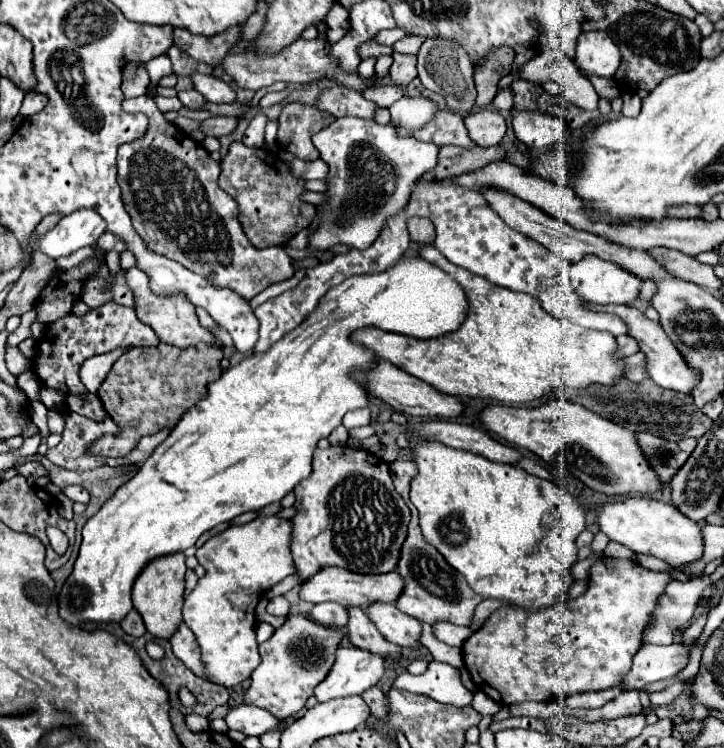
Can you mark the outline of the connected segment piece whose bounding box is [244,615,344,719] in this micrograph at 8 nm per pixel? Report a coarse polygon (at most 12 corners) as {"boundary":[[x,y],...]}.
{"boundary":[[304,615],[260,645],[244,703],[298,713],[342,637]]}

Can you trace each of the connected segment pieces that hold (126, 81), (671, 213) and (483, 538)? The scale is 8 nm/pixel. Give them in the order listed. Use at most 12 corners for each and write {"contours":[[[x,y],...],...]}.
{"contours":[[[130,63],[122,75],[122,93],[140,97],[150,83],[146,63]],[[676,205],[668,217],[692,219],[700,215],[698,205]],[[412,445],[428,543],[484,599],[558,605],[580,503],[552,481]]]}

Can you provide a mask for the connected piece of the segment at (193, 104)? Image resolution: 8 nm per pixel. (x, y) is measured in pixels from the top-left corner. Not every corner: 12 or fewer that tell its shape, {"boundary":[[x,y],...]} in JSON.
{"boundary":[[196,89],[180,91],[178,99],[190,109],[208,103]]}

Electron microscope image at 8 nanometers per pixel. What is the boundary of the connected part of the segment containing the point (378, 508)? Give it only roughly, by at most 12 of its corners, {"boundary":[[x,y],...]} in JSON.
{"boundary":[[316,449],[294,487],[300,581],[396,569],[410,509],[388,463]]}

